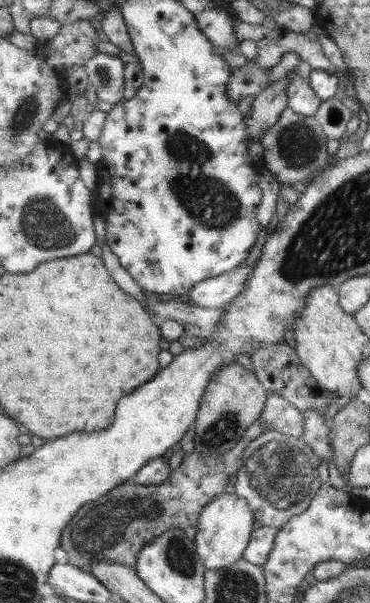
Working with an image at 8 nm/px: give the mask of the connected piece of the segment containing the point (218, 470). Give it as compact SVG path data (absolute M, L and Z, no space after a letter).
M260 418L230 452L219 456L203 456L194 449L193 452L185 454L182 465L172 471L164 483L145 486L130 479L99 500L84 505L63 531L61 547L67 552L69 563L90 571L93 561L106 559L135 568L138 554L145 548L145 544L174 526L180 527L190 539L195 540L203 509L216 496L226 491L230 475L236 476L244 465L242 455L248 443L260 437L266 430L270 429Z

